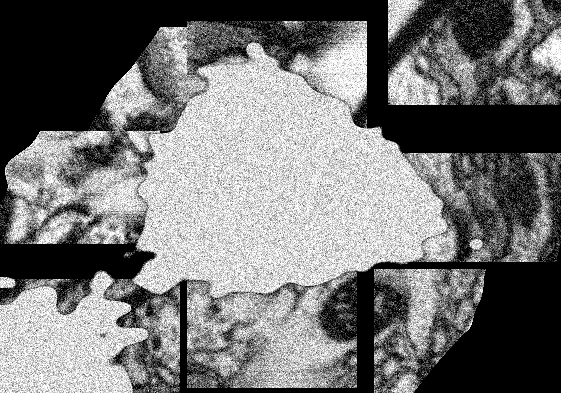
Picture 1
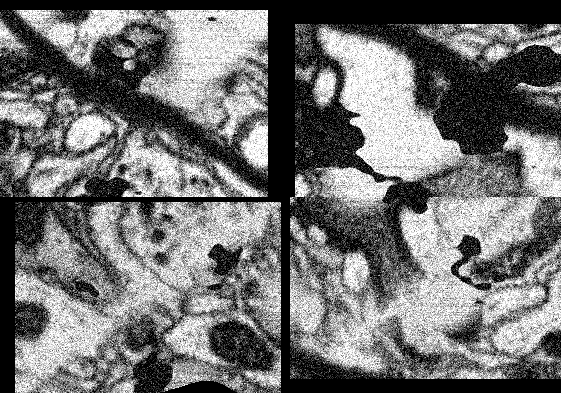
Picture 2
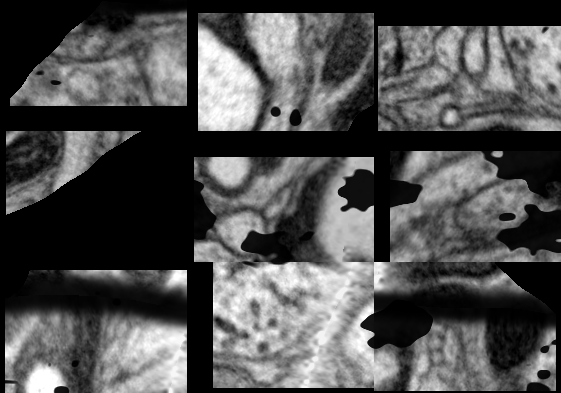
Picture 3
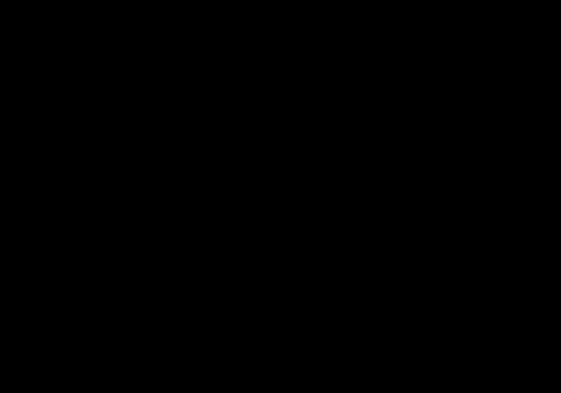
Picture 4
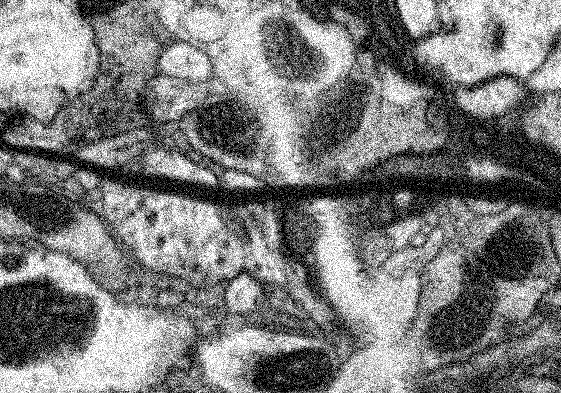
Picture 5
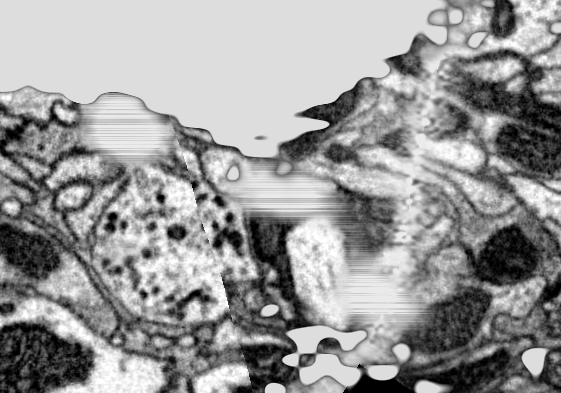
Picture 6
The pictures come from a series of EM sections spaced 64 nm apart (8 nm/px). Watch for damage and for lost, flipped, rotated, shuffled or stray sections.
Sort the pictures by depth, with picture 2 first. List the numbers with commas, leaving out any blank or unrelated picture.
2, 1, 3, 6, 5

